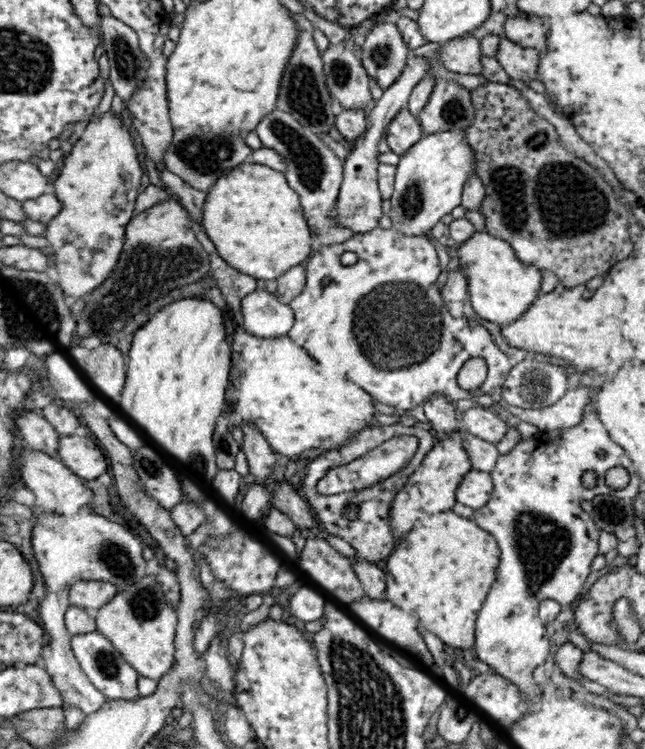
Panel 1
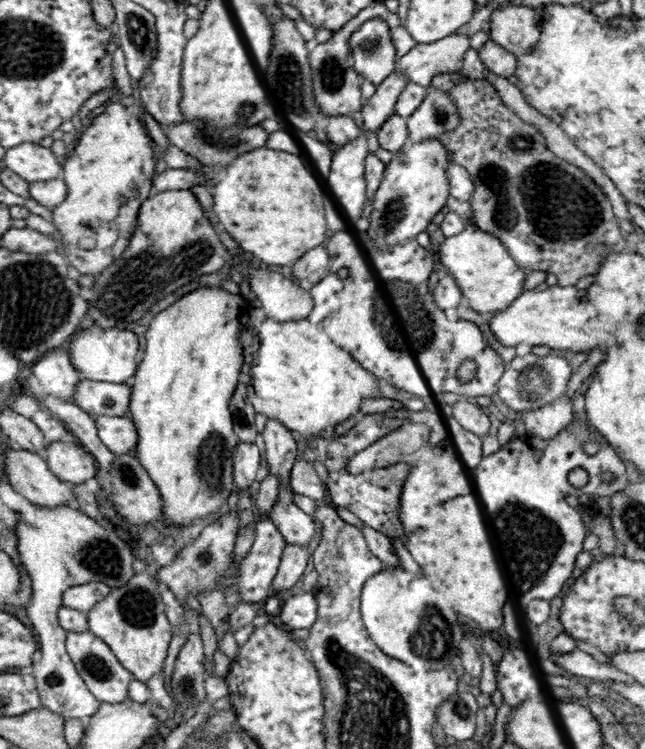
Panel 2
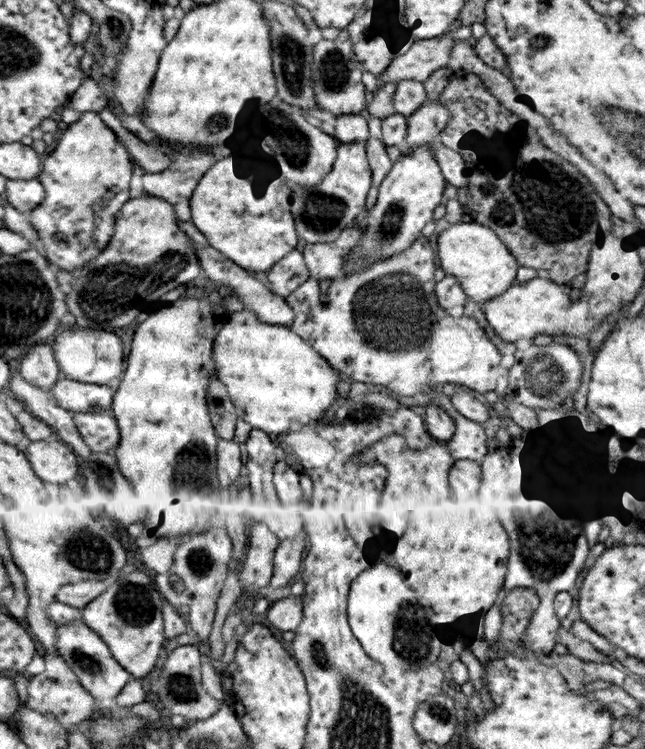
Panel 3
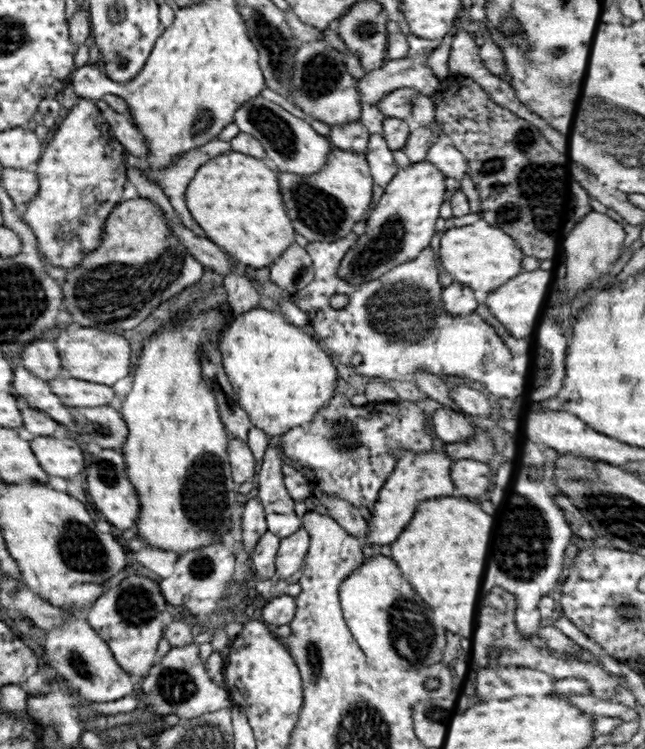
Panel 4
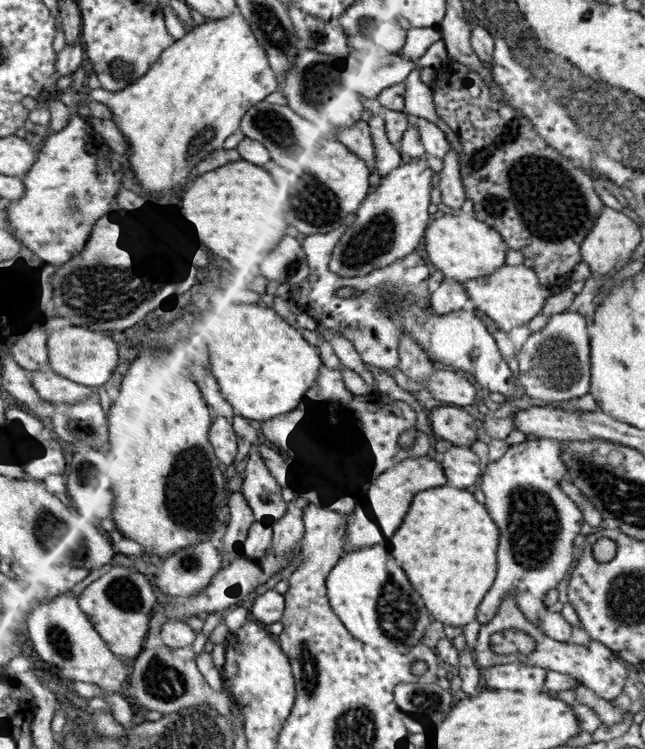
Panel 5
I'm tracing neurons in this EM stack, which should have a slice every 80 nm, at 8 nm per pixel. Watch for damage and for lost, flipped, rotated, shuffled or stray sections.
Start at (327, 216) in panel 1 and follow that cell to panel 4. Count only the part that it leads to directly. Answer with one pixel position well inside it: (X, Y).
(291, 146)

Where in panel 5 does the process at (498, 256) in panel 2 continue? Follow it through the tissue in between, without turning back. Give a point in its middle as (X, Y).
(463, 249)

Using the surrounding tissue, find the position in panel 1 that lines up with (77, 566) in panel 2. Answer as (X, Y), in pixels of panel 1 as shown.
(81, 560)

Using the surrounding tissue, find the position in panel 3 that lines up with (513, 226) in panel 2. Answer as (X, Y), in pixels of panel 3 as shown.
(515, 223)

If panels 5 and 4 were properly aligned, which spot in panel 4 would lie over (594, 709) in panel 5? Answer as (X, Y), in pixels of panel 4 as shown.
(593, 715)

